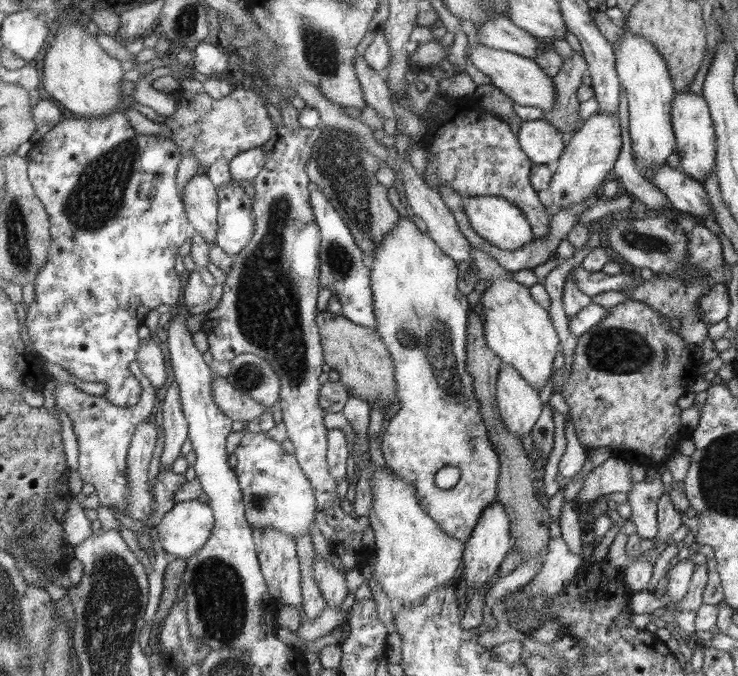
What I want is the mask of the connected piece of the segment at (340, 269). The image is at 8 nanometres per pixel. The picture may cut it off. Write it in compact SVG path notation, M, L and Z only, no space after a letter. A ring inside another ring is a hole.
M315 184L310 187L309 204L322 234L320 249L322 288L329 288L331 296L335 296L341 302L342 316L362 327L375 329L378 324L372 289L373 272L368 268L365 252L357 246L344 216L336 210L330 200L326 199L325 192L320 191Z

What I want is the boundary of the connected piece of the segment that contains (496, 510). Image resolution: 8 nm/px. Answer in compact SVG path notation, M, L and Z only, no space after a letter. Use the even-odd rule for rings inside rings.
M496 501L488 509L484 510L484 514L477 522L477 526L474 527L472 536L466 541L463 574L467 586L472 585L474 590L476 590L486 581L490 581L487 586L491 587L493 582L498 580L498 578L494 579L494 575L498 572L506 552L512 547L509 524L509 513L500 501Z

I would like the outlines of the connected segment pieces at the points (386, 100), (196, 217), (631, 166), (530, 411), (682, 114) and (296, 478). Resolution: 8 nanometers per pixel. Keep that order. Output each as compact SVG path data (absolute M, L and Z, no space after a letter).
M362 55L357 56L356 70L358 78L365 87L365 101L376 110L380 118L396 118L392 107L391 90L381 72L376 71Z
M197 172L180 194L185 211L188 212L189 223L204 238L204 242L214 245L219 233L217 211L220 209L220 196L212 179L207 173Z
M625 90L620 91L618 101L618 117L619 121L622 122L624 146L622 146L622 154L620 154L613 172L614 179L619 182L621 191L632 195L634 199L641 201L648 209L654 211L670 209L672 208L670 201L645 178L633 157L633 148L628 132L629 106Z
M503 363L497 378L497 405L509 433L522 439L541 415L543 396L515 367Z
M690 89L676 91L672 104L672 123L677 137L676 153L680 157L680 169L700 182L709 180L709 174L713 173L714 148L717 148L717 144L714 144L713 120L710 120L710 113L702 95Z
M246 428L245 431L238 447L234 449L237 466L233 472L243 492L246 520L257 529L280 530L294 538L295 542L303 534L310 535L311 539L310 530L317 514L317 499L300 463L296 462L295 456L282 450L280 442L270 440L266 432L252 433Z

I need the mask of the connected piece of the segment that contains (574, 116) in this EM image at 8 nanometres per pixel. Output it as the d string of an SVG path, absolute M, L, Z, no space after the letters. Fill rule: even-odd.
M573 51L573 55L563 62L560 72L553 78L556 85L557 104L553 112L546 113L542 118L563 134L566 142L569 140L579 124L579 100L577 90L582 86L582 74L586 72L587 62L582 54Z

